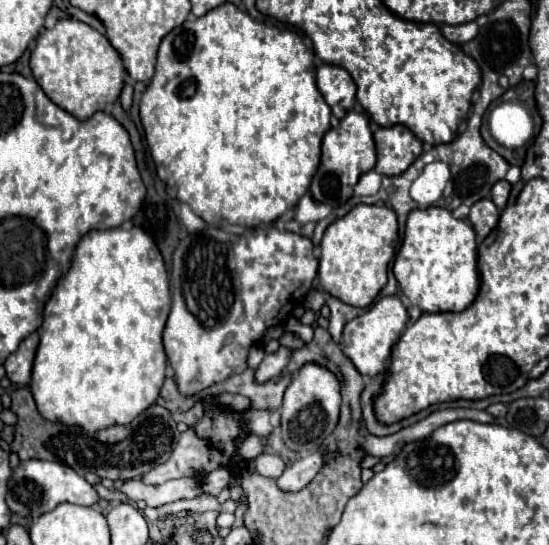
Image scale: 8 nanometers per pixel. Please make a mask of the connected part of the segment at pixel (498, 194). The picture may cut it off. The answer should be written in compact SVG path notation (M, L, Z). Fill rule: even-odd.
M501 180L501 182L497 182L497 184L493 186L493 190L491 190L491 200L497 204L499 210L505 208L507 198L509 198L509 192L511 192L511 184L509 184L507 180Z

